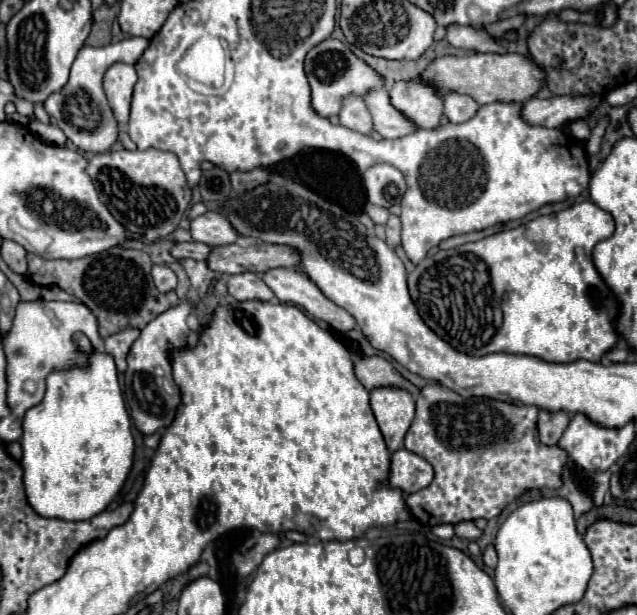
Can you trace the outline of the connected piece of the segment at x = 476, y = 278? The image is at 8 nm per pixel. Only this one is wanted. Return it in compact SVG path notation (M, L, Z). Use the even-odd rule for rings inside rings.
M590 201L574 203L560 213L536 217L516 229L494 233L476 243L438 251L434 257L422 259L408 275L410 297L422 321L460 353L474 357L514 353L552 363L570 363L576 359L598 363L620 339L614 327L620 315L620 303L592 263L592 247L612 233L614 219L610 213Z

